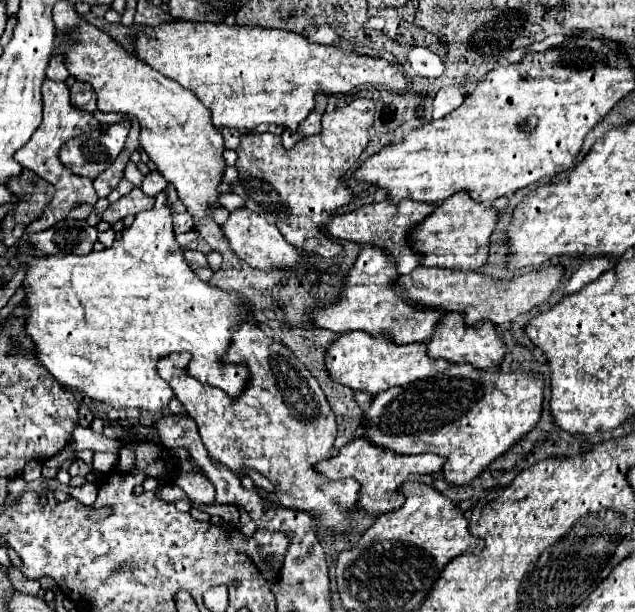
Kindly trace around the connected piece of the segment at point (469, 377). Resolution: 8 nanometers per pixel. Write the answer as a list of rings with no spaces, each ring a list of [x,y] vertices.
[[[452,364],[444,372],[428,376],[420,382],[396,386],[388,392],[380,392],[380,396],[374,396],[370,408],[364,412],[360,430],[362,438],[368,438],[370,444],[400,456],[432,452],[446,458],[446,464],[442,466],[444,480],[450,486],[462,486],[474,480],[492,460],[502,456],[518,438],[536,426],[542,412],[542,392],[544,380],[534,372],[478,372],[470,364]]]

